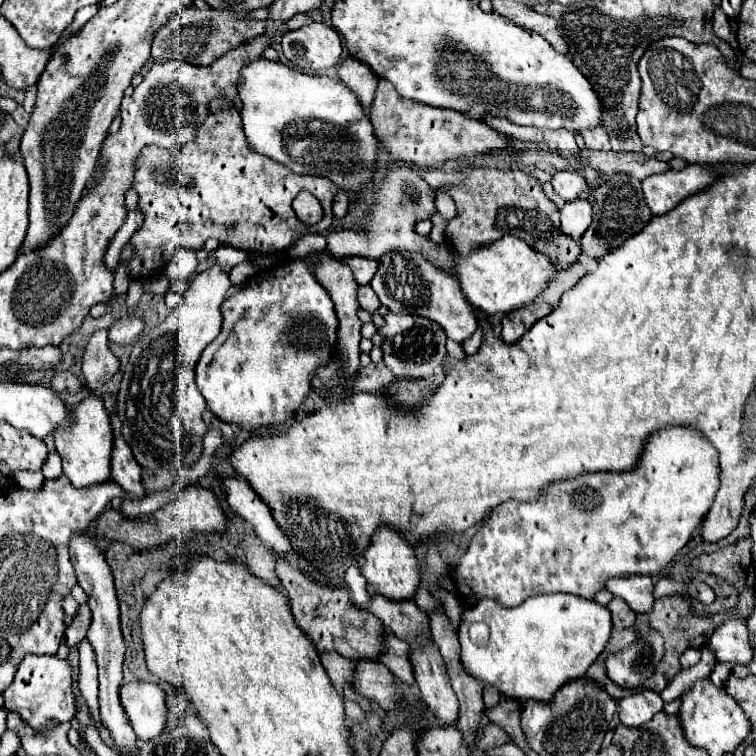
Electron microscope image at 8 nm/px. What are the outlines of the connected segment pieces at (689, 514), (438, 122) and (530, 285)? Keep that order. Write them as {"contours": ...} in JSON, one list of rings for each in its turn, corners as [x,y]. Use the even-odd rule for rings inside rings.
{"contours":[[[[670,426],[664,430],[658,430],[652,434],[650,442],[646,444],[642,458],[638,462],[638,468],[632,472],[606,472],[606,478],[600,478],[600,474],[588,474],[584,478],[572,478],[572,480],[562,480],[562,482],[550,482],[546,490],[540,494],[536,502],[504,502],[502,506],[496,506],[490,516],[482,522],[478,532],[472,536],[468,550],[464,556],[458,560],[458,564],[452,568],[450,578],[456,586],[456,592],[470,592],[466,596],[464,604],[474,604],[482,598],[492,598],[502,606],[520,606],[526,598],[538,596],[538,594],[552,594],[552,592],[566,592],[566,594],[576,594],[582,598],[594,598],[596,592],[604,590],[604,584],[608,578],[620,578],[620,576],[632,576],[632,574],[656,574],[666,568],[668,562],[686,546],[690,540],[690,534],[700,526],[704,520],[706,512],[710,510],[710,504],[714,500],[714,494],[718,490],[718,454],[714,446],[698,434],[698,430],[692,430],[688,426]]],[[[388,80],[378,82],[370,108],[370,120],[384,152],[394,160],[412,162],[412,166],[418,168],[440,168],[446,160],[476,158],[488,154],[490,150],[502,150],[508,146],[508,136],[490,128],[486,122],[474,120],[450,108],[410,102],[402,98]]],[[[504,236],[490,246],[476,248],[470,256],[460,256],[456,252],[452,252],[452,256],[462,294],[472,302],[474,308],[482,310],[486,316],[508,314],[538,300],[556,272],[550,258],[536,252],[516,236]]]]}

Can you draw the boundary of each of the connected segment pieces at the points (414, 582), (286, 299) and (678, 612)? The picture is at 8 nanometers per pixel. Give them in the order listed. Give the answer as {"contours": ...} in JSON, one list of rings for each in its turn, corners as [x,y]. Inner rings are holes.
{"contours":[[[[382,526],[372,536],[370,548],[364,552],[364,566],[362,576],[368,582],[368,594],[380,594],[388,600],[412,600],[420,586],[420,574],[418,574],[418,558],[414,556],[414,546],[410,544],[410,538],[402,536],[396,530],[388,530],[388,526]]],[[[294,258],[288,264],[284,262],[268,270],[282,270],[282,276],[272,272],[256,274],[248,286],[224,300],[224,332],[218,338],[226,338],[226,342],[222,342],[218,348],[216,344],[208,346],[196,364],[196,384],[208,402],[208,410],[218,420],[242,426],[246,430],[280,426],[300,410],[308,392],[312,390],[312,374],[332,358],[338,332],[334,302],[330,302],[330,294],[322,290],[304,260]]],[[[674,594],[674,596],[666,596],[666,598],[658,598],[654,602],[654,608],[652,612],[648,614],[638,614],[638,622],[640,624],[646,624],[650,628],[654,628],[658,634],[662,634],[664,642],[666,642],[666,654],[664,658],[660,660],[660,664],[654,668],[654,678],[646,680],[642,684],[642,688],[650,688],[650,690],[656,690],[656,692],[662,692],[666,688],[666,684],[678,674],[678,670],[682,668],[680,666],[680,654],[688,648],[698,648],[698,646],[704,646],[712,632],[720,626],[720,616],[710,616],[710,618],[698,618],[692,614],[690,610],[690,596],[682,596],[682,594]],[[696,642],[696,644],[694,644]]]]}

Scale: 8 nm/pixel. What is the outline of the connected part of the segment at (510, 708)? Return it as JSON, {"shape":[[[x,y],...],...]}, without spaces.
{"shape":[[[504,698],[500,700],[492,710],[488,710],[488,718],[490,722],[498,724],[510,738],[510,742],[514,742],[520,750],[528,746],[526,738],[522,736],[522,730],[520,730],[520,710],[522,710],[522,704],[518,700],[512,700],[512,698]]]}

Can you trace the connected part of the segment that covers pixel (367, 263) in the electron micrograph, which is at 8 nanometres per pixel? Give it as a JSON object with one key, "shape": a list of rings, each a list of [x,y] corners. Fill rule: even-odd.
{"shape":[[[348,256],[348,258],[344,258],[342,262],[346,262],[346,264],[352,268],[354,278],[356,278],[356,282],[360,282],[360,284],[370,284],[370,280],[374,278],[374,274],[378,272],[378,260],[372,260],[372,258]]]}

